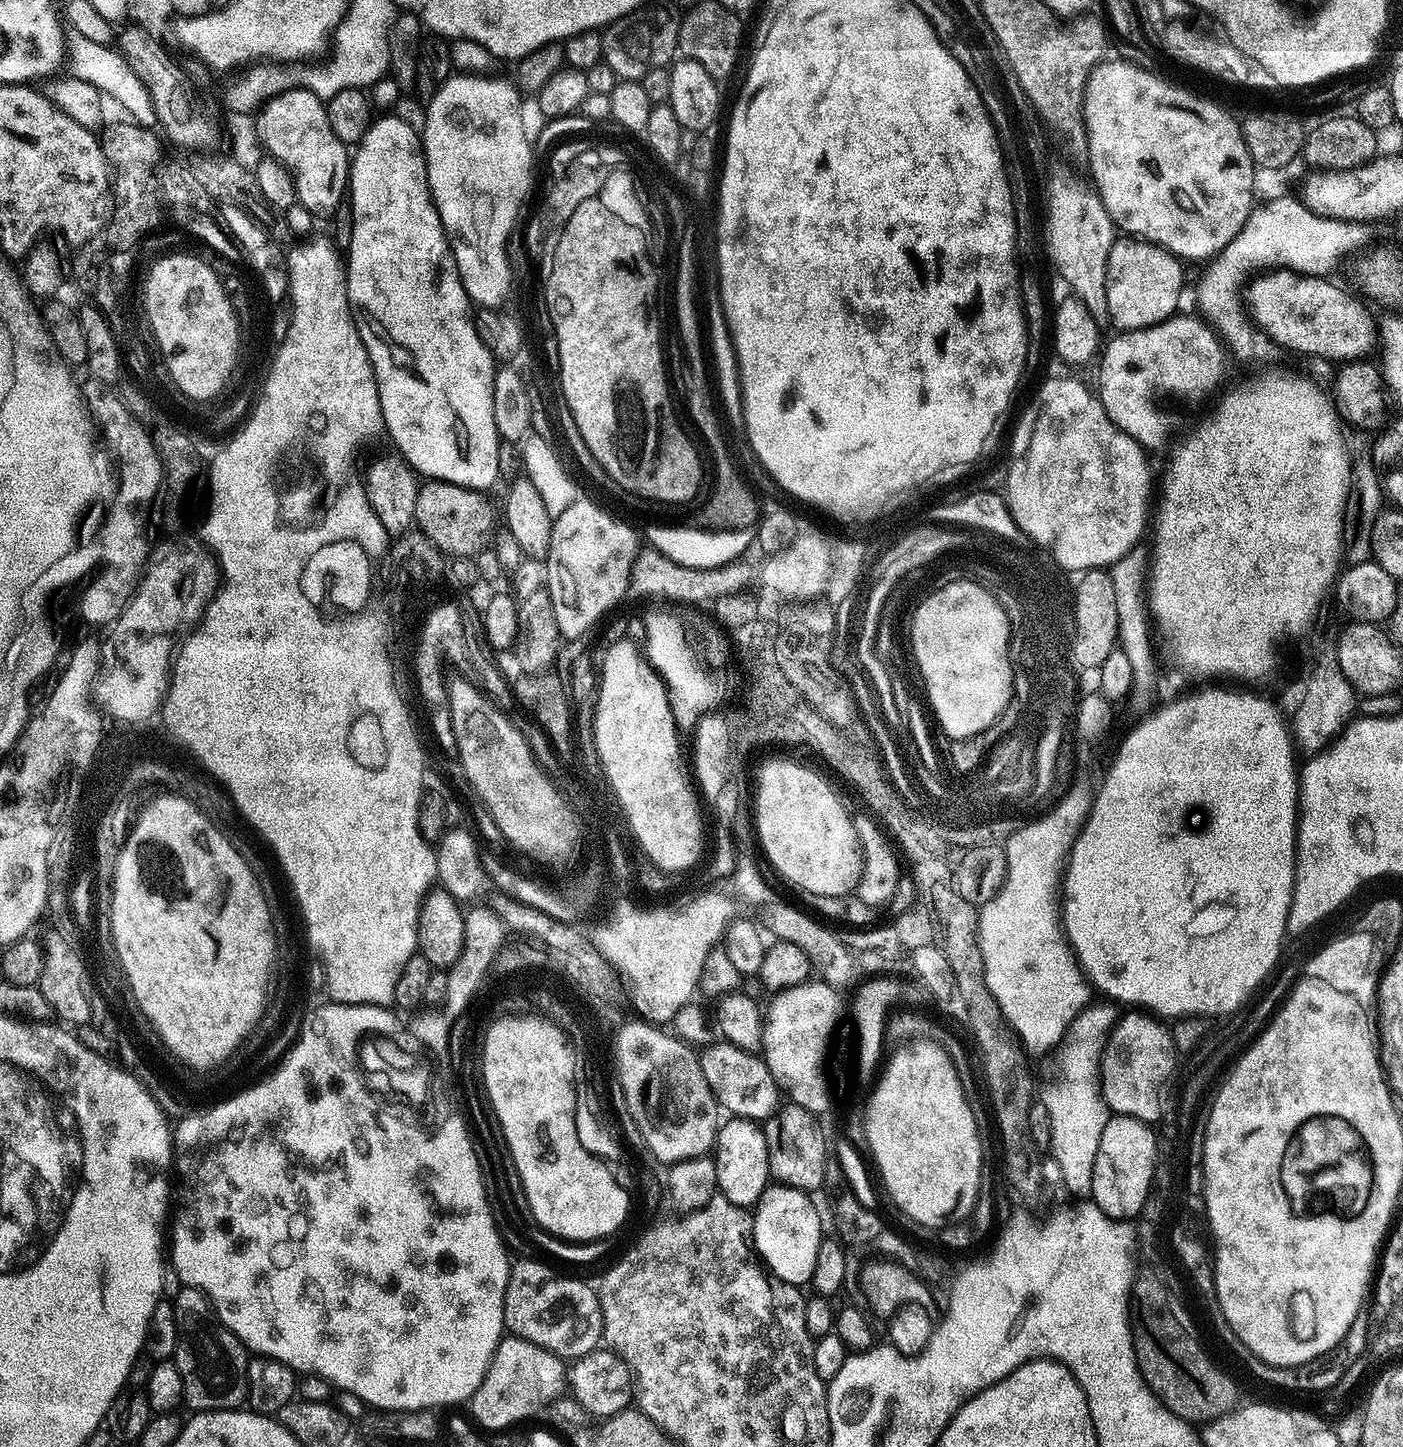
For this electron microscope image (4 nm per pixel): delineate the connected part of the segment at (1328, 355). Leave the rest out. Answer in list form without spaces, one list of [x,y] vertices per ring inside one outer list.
[[[1287,270],[1261,275],[1246,290],[1251,319],[1273,345],[1281,344],[1304,356],[1335,362],[1371,357],[1371,352],[1378,348],[1378,320],[1372,317],[1369,305],[1359,295],[1351,296],[1330,281],[1323,276],[1301,276]]]

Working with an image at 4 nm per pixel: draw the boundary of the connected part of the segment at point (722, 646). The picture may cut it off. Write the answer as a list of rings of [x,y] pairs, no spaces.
[[[661,600],[644,611],[645,657],[668,690],[677,729],[681,733],[689,733],[703,716],[718,710],[729,697],[722,669],[733,659],[730,642],[717,622],[693,605]]]

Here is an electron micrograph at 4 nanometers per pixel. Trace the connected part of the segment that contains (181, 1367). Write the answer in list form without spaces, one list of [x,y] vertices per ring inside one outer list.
[[[184,1286],[171,1301],[171,1306],[176,1323],[174,1363],[178,1374],[182,1374],[184,1404],[196,1412],[239,1409],[248,1395],[248,1349],[217,1318],[207,1296],[196,1288]]]

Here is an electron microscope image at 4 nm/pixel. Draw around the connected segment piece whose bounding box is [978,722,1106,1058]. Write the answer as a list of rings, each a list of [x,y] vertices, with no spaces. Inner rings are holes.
[[[1080,722],[1072,749],[1076,762],[1074,780],[1070,788],[1054,808],[1052,806],[1044,812],[1039,822],[1025,825],[1005,841],[1007,877],[998,894],[990,902],[981,905],[978,912],[979,944],[982,950],[986,984],[990,992],[994,994],[995,1001],[998,1002],[1008,1024],[1015,1029],[1025,1051],[1034,1058],[1055,1049],[1056,1045],[1063,1040],[1069,1025],[1075,1023],[1081,1010],[1088,1006],[1092,998],[1090,997],[1091,985],[1064,933],[1060,891],[1066,859],[1072,851],[1076,837],[1080,835],[1081,829],[1092,812],[1093,802],[1099,791],[1099,783],[1106,771],[1104,762],[1100,760],[1099,744],[1102,744],[1101,739],[1096,735],[1093,727]]]

